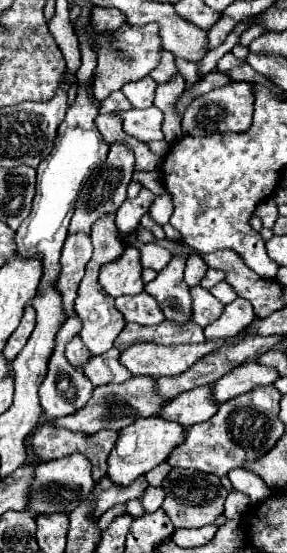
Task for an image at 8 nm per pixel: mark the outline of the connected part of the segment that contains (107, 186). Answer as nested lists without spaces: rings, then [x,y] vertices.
[[[113,144],[111,146],[109,156],[105,158],[105,164],[101,164],[101,168],[97,168],[97,172],[93,172],[89,176],[89,180],[85,182],[85,188],[81,190],[81,196],[77,198],[69,232],[85,232],[85,234],[89,234],[91,226],[101,216],[105,216],[105,212],[113,212],[113,214],[117,212],[117,208],[127,198],[125,190],[127,190],[127,186],[131,182],[131,176],[133,176],[133,170],[135,170],[133,164],[135,164],[135,158],[123,144]]]

